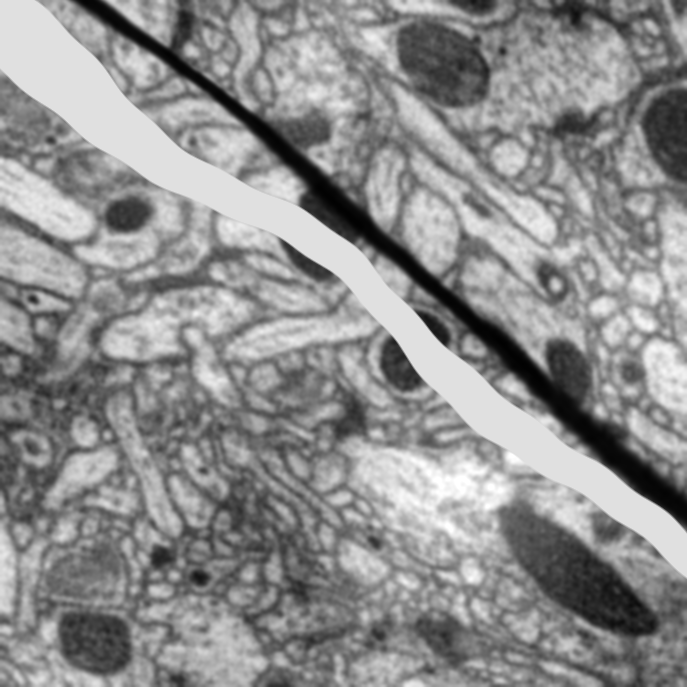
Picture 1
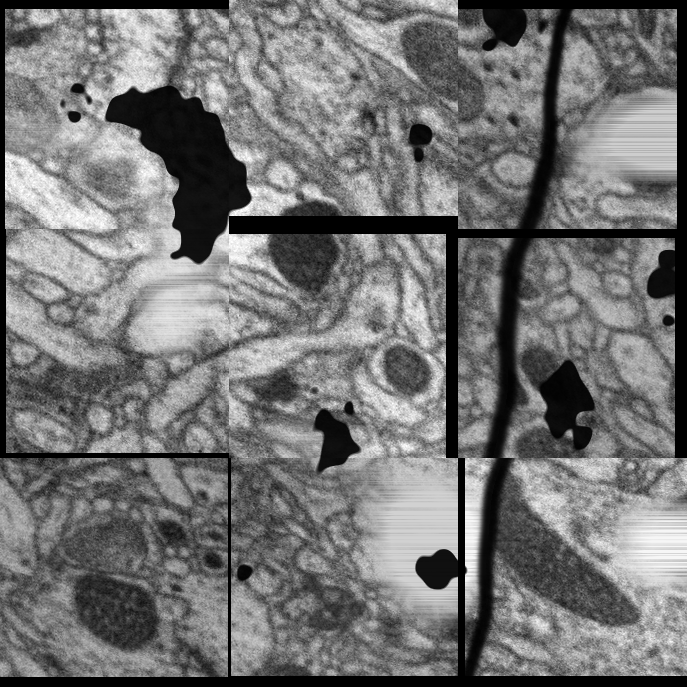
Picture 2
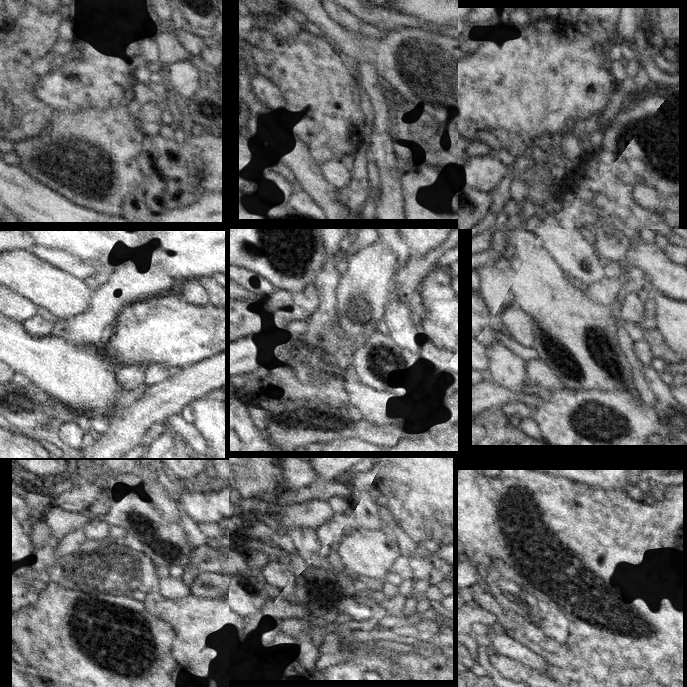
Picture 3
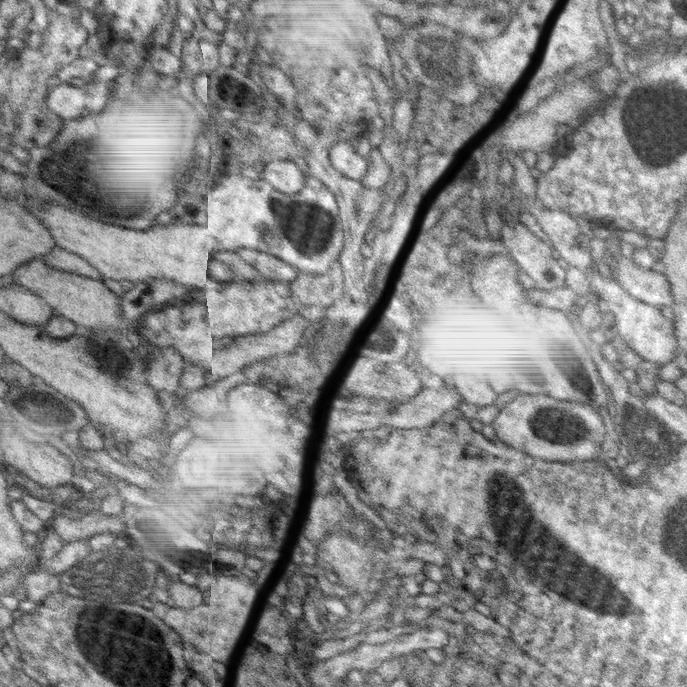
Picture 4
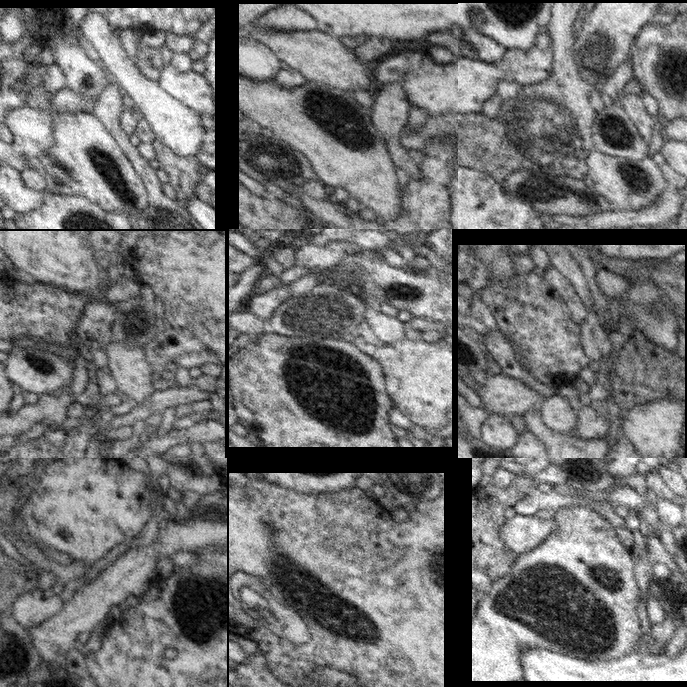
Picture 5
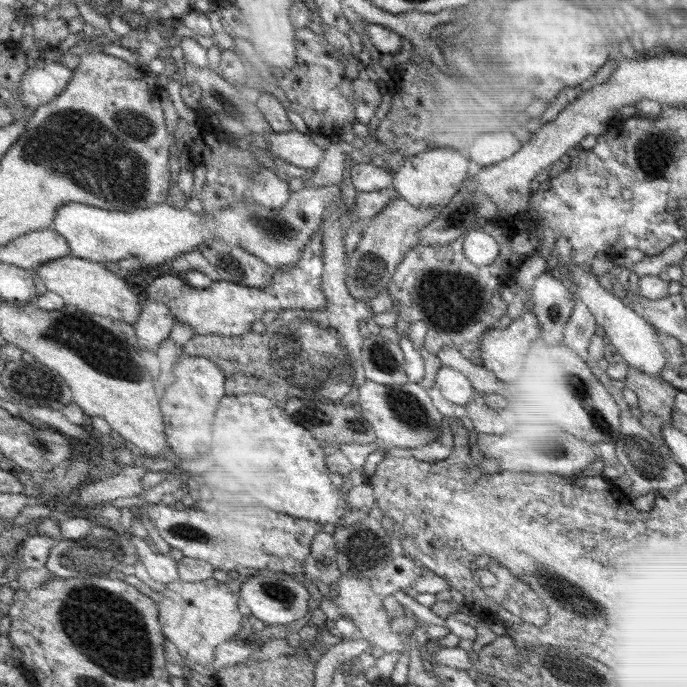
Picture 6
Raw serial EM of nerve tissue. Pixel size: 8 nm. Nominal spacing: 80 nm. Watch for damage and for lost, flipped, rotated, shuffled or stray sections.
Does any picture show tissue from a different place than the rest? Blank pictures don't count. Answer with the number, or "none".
none

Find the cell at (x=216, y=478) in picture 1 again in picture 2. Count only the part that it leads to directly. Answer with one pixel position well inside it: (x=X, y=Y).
(x=201, y=444)

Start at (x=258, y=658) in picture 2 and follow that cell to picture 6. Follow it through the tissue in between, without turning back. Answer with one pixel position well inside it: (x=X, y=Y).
(x=198, y=618)

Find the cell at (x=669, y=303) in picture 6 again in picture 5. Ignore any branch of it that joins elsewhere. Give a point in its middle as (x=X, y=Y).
(x=191, y=88)

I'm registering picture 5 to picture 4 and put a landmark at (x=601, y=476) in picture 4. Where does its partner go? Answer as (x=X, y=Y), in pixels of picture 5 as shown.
(x=366, y=510)

